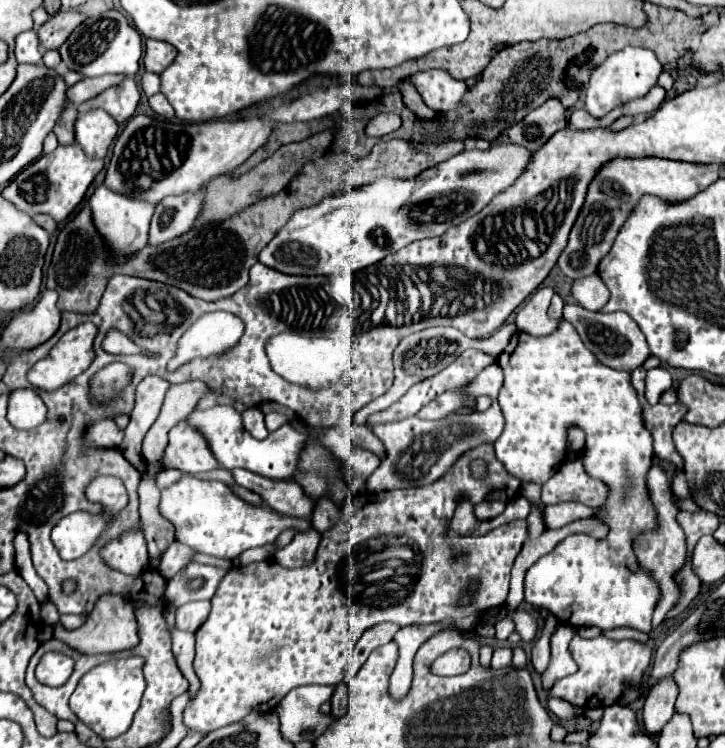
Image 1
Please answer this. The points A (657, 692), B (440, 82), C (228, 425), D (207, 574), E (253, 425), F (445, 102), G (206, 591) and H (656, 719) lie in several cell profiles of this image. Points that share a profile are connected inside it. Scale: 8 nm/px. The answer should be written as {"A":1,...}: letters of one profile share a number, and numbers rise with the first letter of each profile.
{"A":1,"B":2,"C":3,"D":4,"E":5,"F":2,"G":4,"H":1}

